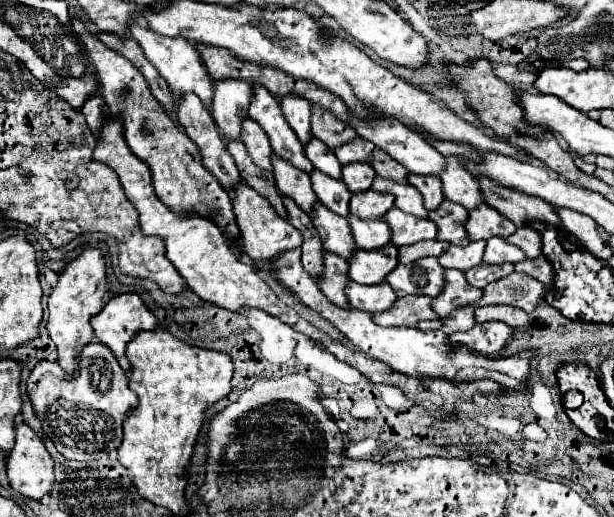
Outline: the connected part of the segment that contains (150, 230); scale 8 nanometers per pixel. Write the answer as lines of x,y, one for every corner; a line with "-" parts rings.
115,120
105,122
105,126
101,128
101,136
97,136
97,138
99,138
99,144
93,150
93,158
97,162
103,162
103,164
111,166
117,172
117,176
121,178
121,184
125,188
127,198
139,210
141,232
145,236
159,236
159,238
165,240
167,258
177,268
177,272
185,278
187,286
197,296
201,296
201,300
213,302
217,306
233,310
233,312
239,310
241,306
251,306
251,308
265,310
267,314
277,316
279,320
289,324
293,330
297,330
297,332
305,334
307,338
323,344
333,356
337,356
337,360
341,360
341,362
345,362
345,364
349,364
357,370
359,370
359,364
375,364
375,360
369,358
367,354
359,352
357,348
353,348
345,342
339,342
339,340
327,336
325,332
315,328
311,322
307,322
299,312
295,312
291,306
287,306
271,290
271,286
259,276
255,266
241,262
239,256
231,252
228,240
221,234
221,230
217,228
217,224
213,220
197,218
197,214
189,214
189,218
181,218
181,216
173,214
165,204
161,204
159,198
153,194
149,168
145,166
145,162
141,162
129,150
129,146
125,146
125,138
121,138
121,122
115,122

